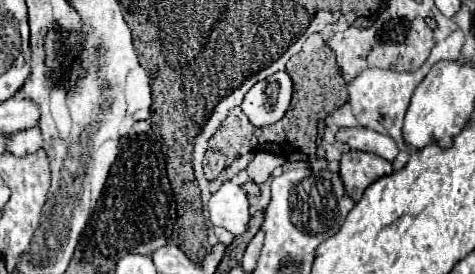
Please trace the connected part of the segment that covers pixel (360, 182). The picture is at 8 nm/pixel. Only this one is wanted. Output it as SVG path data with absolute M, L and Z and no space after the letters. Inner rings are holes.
M347 151L341 157L341 181L343 181L345 193L353 201L359 201L363 191L373 181L377 181L383 175L389 175L391 171L393 169L389 161L363 151Z

